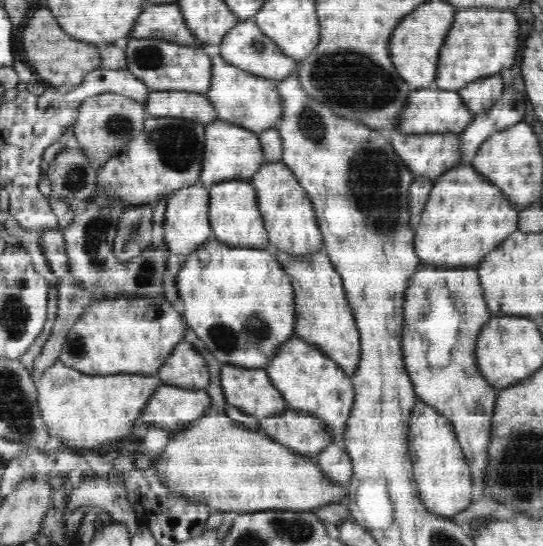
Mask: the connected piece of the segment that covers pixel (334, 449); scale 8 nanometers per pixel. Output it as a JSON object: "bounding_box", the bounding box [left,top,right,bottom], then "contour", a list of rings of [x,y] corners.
{"bounding_box":[314,440,352,487],"contour":[[[339,440],[336,444],[329,444],[314,458],[327,478],[339,486],[346,487],[348,485],[352,475],[352,462],[345,449],[344,440]]]}

